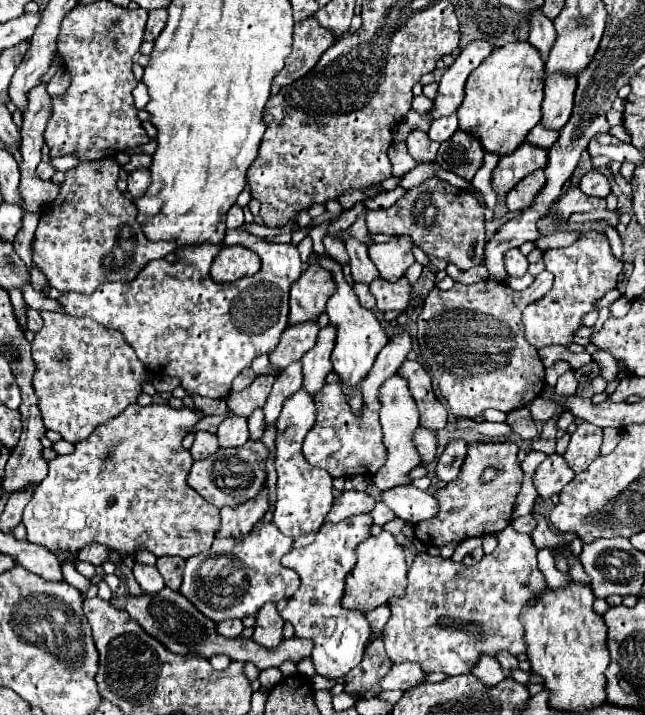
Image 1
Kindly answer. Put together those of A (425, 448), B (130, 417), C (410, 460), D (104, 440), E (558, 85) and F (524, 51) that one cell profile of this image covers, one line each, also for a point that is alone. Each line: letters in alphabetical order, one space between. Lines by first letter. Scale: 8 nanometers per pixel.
A
B D
C
E
F

